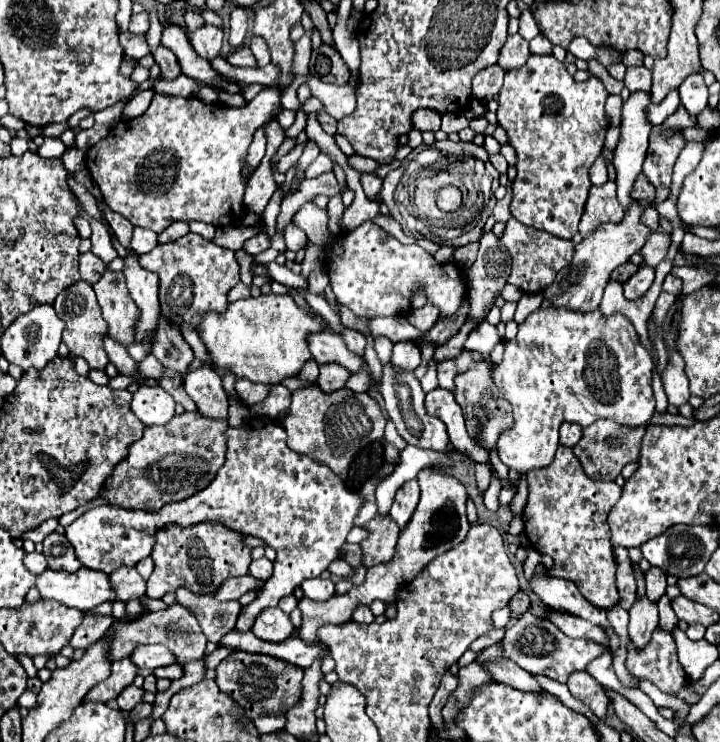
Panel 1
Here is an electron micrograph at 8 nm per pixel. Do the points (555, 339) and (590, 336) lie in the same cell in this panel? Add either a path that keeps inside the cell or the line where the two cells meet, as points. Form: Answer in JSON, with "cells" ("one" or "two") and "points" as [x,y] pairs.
{"cells":"one","points":[[565,341]]}

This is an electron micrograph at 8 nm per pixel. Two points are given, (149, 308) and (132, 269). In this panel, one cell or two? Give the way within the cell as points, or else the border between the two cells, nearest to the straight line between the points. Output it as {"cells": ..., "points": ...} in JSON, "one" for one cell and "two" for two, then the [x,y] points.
{"cells":"one","points":[[146,294]]}

